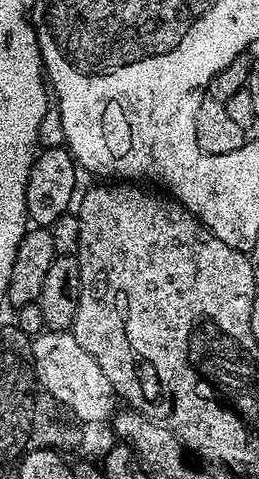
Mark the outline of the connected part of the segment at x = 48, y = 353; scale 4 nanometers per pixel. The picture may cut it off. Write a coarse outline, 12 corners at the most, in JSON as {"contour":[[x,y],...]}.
{"contour":[[42,331],[30,359],[42,389],[97,426],[116,393],[73,331]]}

